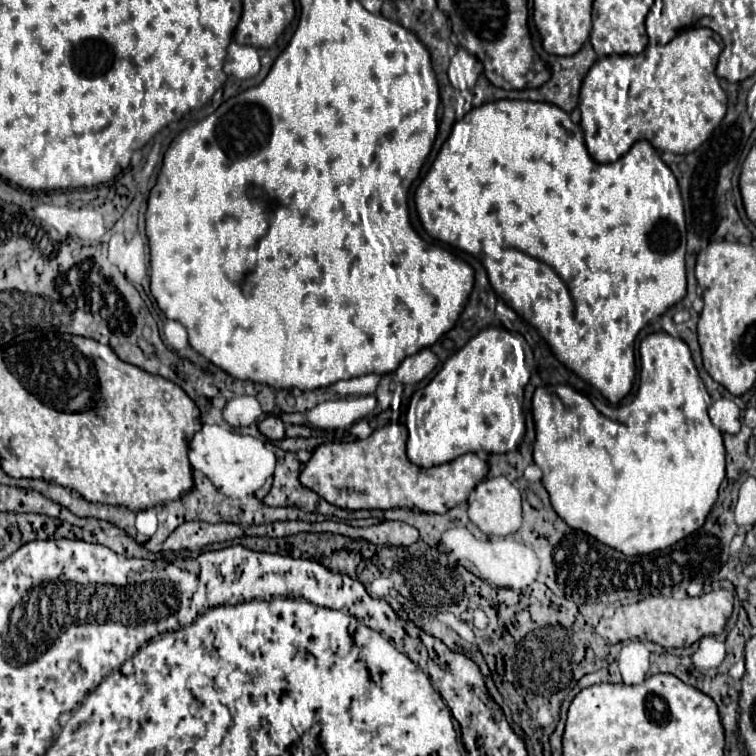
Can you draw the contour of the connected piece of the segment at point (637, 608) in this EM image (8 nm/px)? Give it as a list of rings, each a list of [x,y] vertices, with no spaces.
[[[686,580],[673,588],[671,596],[647,596],[635,602],[621,602],[611,618],[599,620],[597,634],[607,644],[617,644],[627,638],[639,638],[661,644],[663,648],[687,648],[703,636],[721,634],[733,612],[733,596],[729,590],[705,593],[702,587],[703,580]]]

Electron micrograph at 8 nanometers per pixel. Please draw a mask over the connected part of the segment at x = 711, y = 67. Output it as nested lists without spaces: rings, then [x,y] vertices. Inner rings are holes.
[[[687,28],[679,32],[669,44],[647,46],[637,56],[605,56],[599,58],[587,72],[579,108],[581,108],[581,128],[585,132],[585,146],[595,162],[615,162],[619,160],[633,142],[647,140],[653,148],[673,154],[689,154],[697,150],[711,132],[719,126],[727,110],[727,94],[715,76],[717,58],[721,54],[721,38],[709,28]]]

